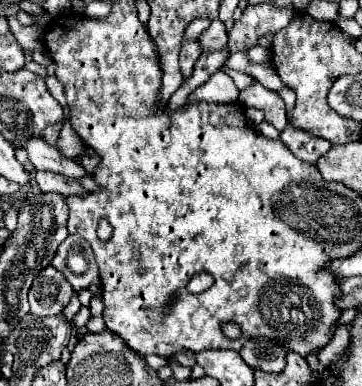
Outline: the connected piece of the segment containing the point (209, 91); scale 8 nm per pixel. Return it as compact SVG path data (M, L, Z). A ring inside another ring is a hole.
M216 71L204 85L200 85L192 95L190 101L216 101L216 103L234 103L238 101L238 89L234 81L224 73Z

